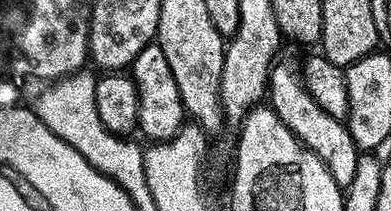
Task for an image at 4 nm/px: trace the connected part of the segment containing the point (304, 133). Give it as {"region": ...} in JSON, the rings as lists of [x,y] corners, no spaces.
{"region":[[[290,70],[273,71],[269,93],[273,109],[284,120],[286,127],[309,148],[332,172],[338,186],[349,188],[357,174],[360,149],[350,134],[349,125],[340,119],[334,119],[320,106],[318,100],[310,94],[310,89],[301,73],[293,74]]]}

